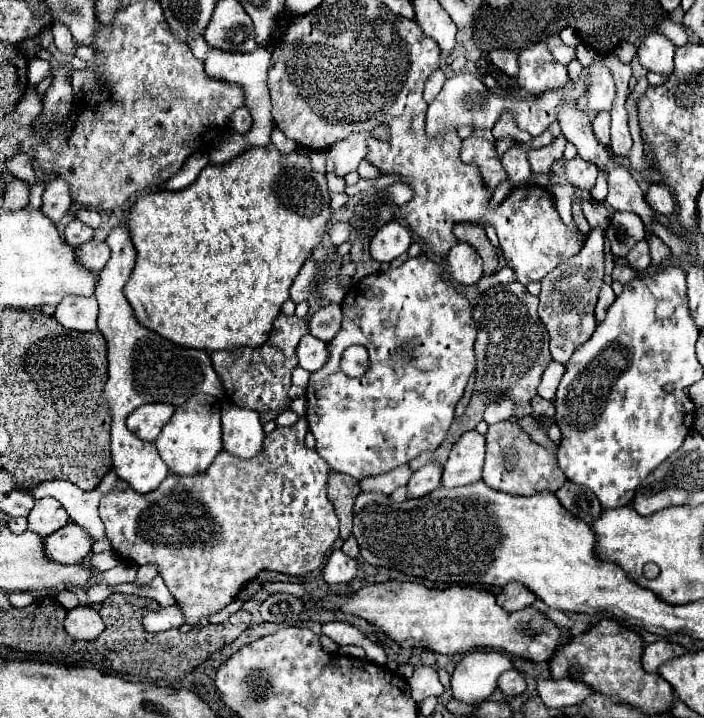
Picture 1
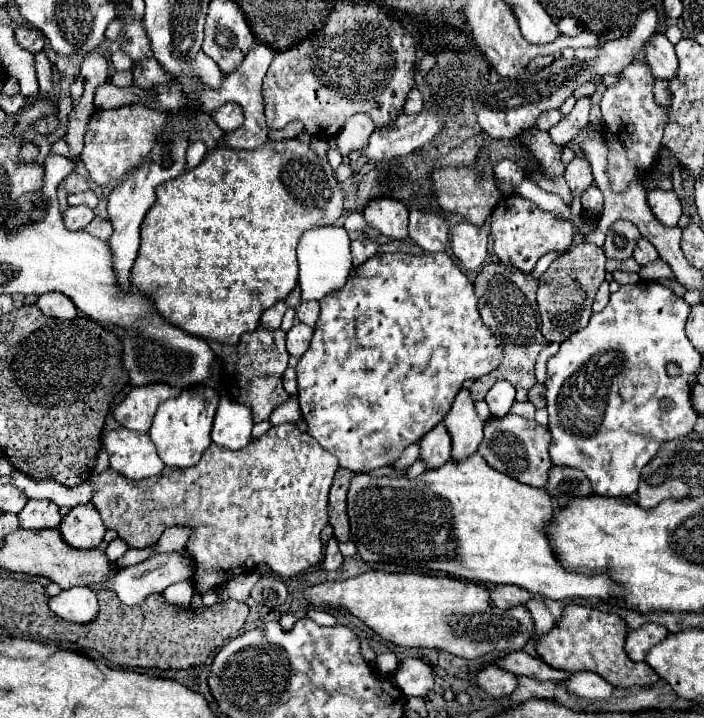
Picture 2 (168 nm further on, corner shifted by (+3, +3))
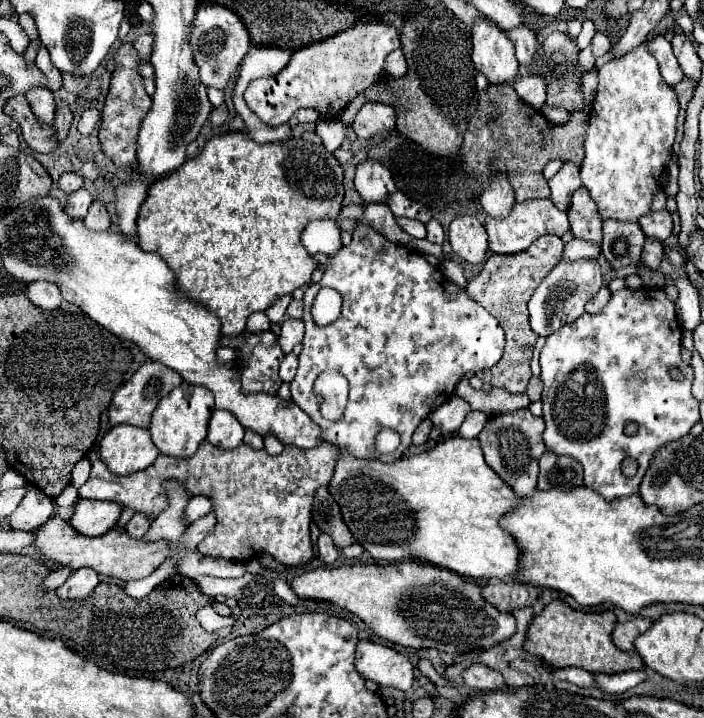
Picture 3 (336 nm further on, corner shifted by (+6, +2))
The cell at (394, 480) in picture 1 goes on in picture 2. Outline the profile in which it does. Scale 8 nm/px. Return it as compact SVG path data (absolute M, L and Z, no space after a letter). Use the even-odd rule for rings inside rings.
M415 443L415 445L409 445L403 453L401 453L401 457L391 465L391 469L395 469L395 471L401 471L401 469L409 469L415 461L417 461L417 457L419 457L419 443Z

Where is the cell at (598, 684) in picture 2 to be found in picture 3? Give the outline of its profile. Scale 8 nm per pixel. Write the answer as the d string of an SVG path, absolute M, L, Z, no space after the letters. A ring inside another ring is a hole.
M628 670L628 672L620 672L620 674L596 674L596 682L598 688L602 688L608 694L622 694L628 688L644 682L648 678L646 670Z

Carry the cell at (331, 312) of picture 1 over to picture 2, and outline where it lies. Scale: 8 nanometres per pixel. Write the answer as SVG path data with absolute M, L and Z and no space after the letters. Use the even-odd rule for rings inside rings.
M303 301L303 303L299 305L297 317L299 317L301 323L305 323L305 325L309 325L309 327L315 327L317 321L319 321L319 309L321 309L319 301Z

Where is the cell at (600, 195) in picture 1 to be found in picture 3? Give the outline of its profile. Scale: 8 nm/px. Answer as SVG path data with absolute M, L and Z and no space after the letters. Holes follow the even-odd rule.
M578 188L572 194L572 206L568 208L568 218L570 218L570 232L574 234L574 238L582 238L594 244L602 242L602 218L588 190Z

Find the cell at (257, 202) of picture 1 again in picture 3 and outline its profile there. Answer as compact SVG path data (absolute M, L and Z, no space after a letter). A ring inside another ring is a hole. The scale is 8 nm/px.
M226 132L220 136L212 136L202 152L196 158L186 160L186 166L176 170L176 174L168 174L168 178L160 178L160 182L152 184L152 190L148 190L148 198L142 202L140 212L138 212L138 244L146 252L158 252L166 264L176 272L176 288L188 298L194 298L196 302L202 302L210 312L214 312L222 320L222 334L224 336L238 336L246 320L252 312L264 312L268 306L272 306L278 298L292 294L296 288L304 286L310 282L312 272L316 270L316 262L310 258L310 254L304 250L300 242L300 234L306 228L308 222L320 220L320 218L336 218L342 210L342 200L344 200L344 172L338 160L334 158L332 152L328 152L320 144L312 144L304 138L288 138L284 142L266 142L258 144L248 138L244 132Z

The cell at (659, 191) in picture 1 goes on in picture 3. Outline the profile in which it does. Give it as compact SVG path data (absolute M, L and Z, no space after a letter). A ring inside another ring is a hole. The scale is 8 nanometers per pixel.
M660 210L660 212L650 212L644 218L640 218L640 228L644 230L646 236L656 238L660 242L664 242L670 234L672 234L672 216L668 210Z

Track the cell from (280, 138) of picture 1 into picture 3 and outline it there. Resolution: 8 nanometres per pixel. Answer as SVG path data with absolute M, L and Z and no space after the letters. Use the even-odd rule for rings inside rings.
M298 110L296 114L292 114L292 118L288 120L290 126L296 126L300 122L316 122L320 120L320 116L316 114L316 110Z

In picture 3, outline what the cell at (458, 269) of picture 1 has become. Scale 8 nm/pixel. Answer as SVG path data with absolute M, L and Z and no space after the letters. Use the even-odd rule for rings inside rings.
M460 216L448 228L452 250L470 264L480 264L488 250L488 234L484 224L474 216Z

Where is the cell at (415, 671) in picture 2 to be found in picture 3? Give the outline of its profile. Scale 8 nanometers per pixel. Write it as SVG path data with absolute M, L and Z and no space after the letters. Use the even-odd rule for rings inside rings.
M360 640L356 646L354 664L364 680L372 680L380 686L392 686L398 690L412 688L414 666L394 648L372 640Z

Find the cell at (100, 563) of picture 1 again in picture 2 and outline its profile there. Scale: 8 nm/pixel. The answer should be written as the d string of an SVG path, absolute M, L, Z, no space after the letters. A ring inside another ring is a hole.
M115 539L115 541L111 541L111 543L107 545L105 553L107 553L107 557L109 557L111 561L117 561L117 559L127 551L127 549L129 549L129 547L127 547L127 543L125 543L125 541Z

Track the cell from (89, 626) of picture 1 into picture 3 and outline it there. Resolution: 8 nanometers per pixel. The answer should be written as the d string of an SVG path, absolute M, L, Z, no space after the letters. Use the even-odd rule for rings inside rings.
M80 568L76 572L70 574L70 578L56 590L56 594L60 598L74 598L74 600L80 600L80 598L86 598L94 592L98 584L98 574L94 570L88 570L88 568Z

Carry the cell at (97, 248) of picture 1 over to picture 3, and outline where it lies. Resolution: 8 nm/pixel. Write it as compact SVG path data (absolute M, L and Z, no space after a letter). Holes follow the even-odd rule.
M94 200L86 218L84 218L84 224L92 230L108 230L110 228L110 216L108 216L106 204L100 200Z

